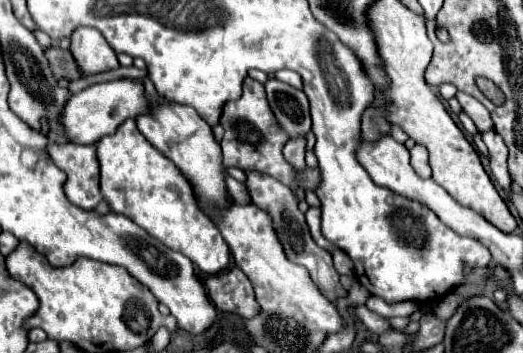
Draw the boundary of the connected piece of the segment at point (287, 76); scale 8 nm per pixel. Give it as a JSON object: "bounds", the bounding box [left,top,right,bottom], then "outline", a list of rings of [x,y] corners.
{"bounds":[274,69,304,89],"outline":[[[282,69],[282,71],[276,71],[274,75],[276,75],[276,79],[284,81],[284,83],[288,83],[288,85],[296,87],[296,89],[302,89],[302,87],[304,87],[304,83],[302,83],[302,77],[300,77],[298,73],[294,73],[294,71],[288,71],[288,69]]]}

